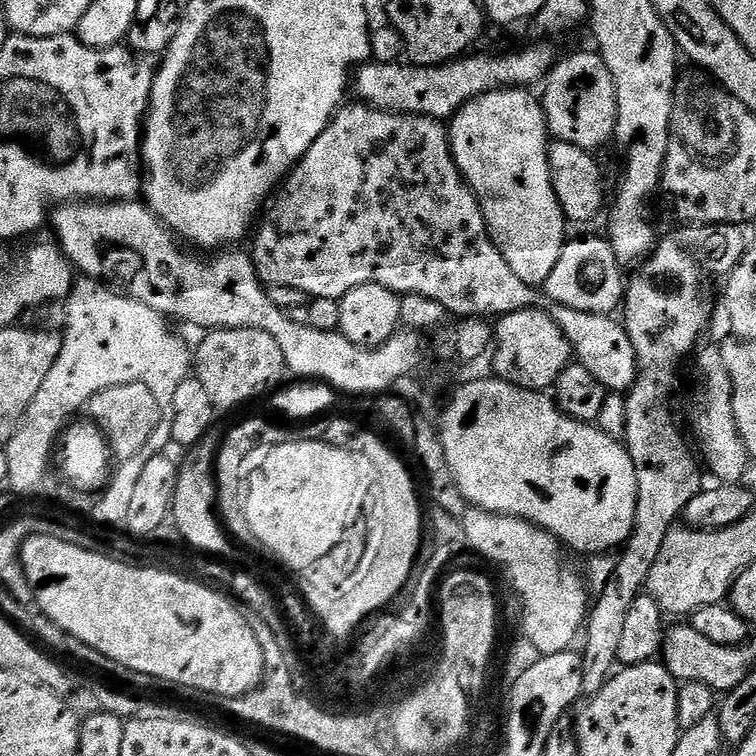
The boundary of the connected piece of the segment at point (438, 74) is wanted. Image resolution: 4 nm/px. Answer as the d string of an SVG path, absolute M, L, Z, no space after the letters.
M532 44L529 48L520 48L517 52L504 52L501 56L472 56L449 60L446 64L436 64L427 68L421 64L411 62L397 62L394 64L378 64L365 62L355 69L354 92L361 101L383 112L399 112L402 116L431 116L433 120L447 121L460 111L461 106L473 100L475 96L481 96L487 92L493 92L496 88L514 88L517 86L539 85L552 70L556 63L557 53L552 53L548 44Z

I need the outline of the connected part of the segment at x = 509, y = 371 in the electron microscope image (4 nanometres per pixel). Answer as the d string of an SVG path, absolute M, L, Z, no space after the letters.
M537 306L518 310L509 316L499 317L494 328L494 353L496 352L496 372L499 379L510 382L519 388L528 388L532 392L544 392L551 389L556 379L566 370L568 364L573 363L572 346L566 334L558 326L551 314L543 307Z

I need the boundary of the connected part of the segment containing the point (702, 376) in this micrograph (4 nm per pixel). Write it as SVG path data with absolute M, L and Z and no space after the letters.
M701 347L695 353L696 360L696 405L692 408L692 428L700 443L699 455L703 463L717 476L720 482L743 481L744 471L748 468L750 457L740 437L738 422L734 422L732 405L732 379L726 370L720 348Z

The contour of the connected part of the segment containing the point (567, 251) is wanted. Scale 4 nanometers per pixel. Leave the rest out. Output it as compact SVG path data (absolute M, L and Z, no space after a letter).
M588 236L585 240L569 239L558 258L558 266L554 266L550 278L546 278L542 291L548 300L558 302L562 306L570 306L570 310L586 310L590 314L606 316L615 313L615 308L617 311L624 302L626 276L623 276L620 271L622 271L622 265L607 239L599 240L596 236Z

